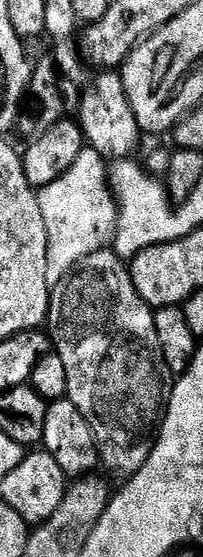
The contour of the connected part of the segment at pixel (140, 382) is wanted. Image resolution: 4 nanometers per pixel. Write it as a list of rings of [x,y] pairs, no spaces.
[[[103,248],[80,260],[65,276],[53,283],[50,291],[48,337],[53,353],[64,360],[66,398],[78,409],[92,432],[101,469],[106,469],[107,475],[115,474],[126,480],[140,472],[148,460],[150,449],[154,447],[155,430],[164,410],[164,390],[162,394],[162,382],[158,379],[159,367],[146,343],[146,337],[149,334],[151,337],[156,330],[156,318],[150,314],[153,314],[151,307],[136,297],[128,285],[123,263],[110,248]]]

